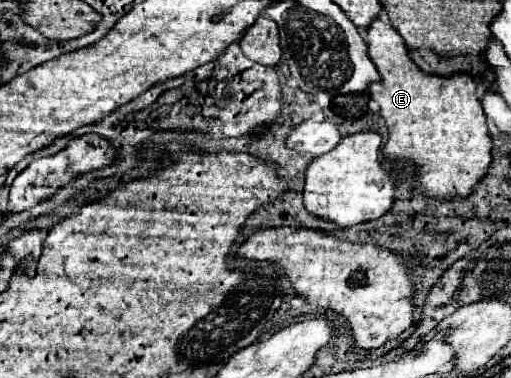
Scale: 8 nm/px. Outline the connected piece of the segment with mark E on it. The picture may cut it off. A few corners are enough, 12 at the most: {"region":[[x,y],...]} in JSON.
{"region":[[383,20],[369,86],[413,192],[473,194],[491,164],[469,74],[425,74]]}

